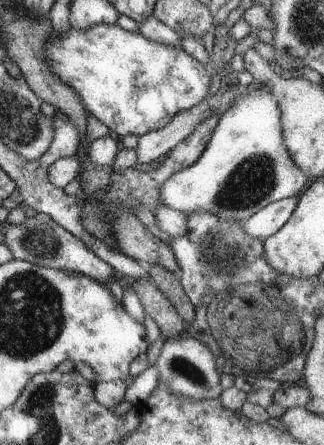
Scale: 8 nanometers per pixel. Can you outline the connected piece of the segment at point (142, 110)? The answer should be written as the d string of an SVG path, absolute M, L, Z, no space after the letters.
M99 23L85 30L70 27L65 32L50 32L43 45L43 56L48 69L79 95L88 113L120 139L128 134L140 137L159 130L173 117L204 100L209 90L210 71L182 48L153 42L140 32L124 30L117 23Z

